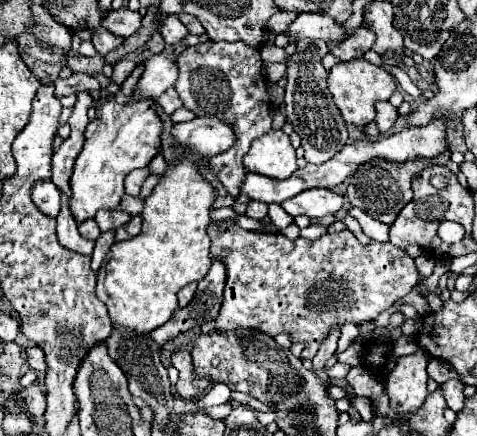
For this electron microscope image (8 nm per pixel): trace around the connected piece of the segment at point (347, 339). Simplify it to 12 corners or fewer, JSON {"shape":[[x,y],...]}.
{"shape":[[353,324],[341,326],[337,352],[347,350],[359,334]]}

